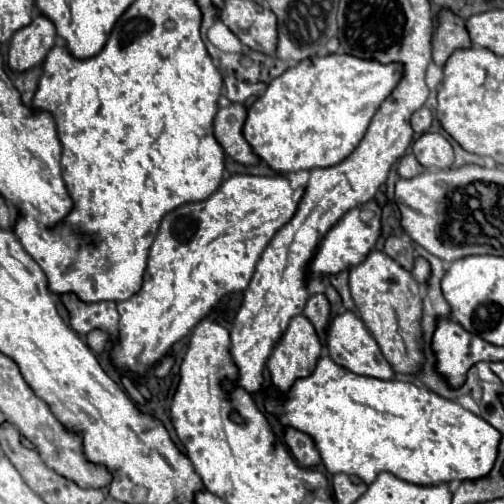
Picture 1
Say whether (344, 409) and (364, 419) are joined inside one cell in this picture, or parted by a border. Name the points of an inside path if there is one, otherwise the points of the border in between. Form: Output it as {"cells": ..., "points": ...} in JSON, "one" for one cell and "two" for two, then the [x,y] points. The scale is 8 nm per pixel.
{"cells":"one","points":[[355,411]]}

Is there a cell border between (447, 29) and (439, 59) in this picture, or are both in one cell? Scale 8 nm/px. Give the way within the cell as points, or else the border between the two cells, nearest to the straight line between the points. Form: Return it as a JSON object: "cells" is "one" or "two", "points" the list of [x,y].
{"cells":"one","points":[[440,44]]}

